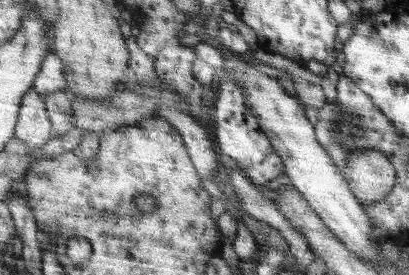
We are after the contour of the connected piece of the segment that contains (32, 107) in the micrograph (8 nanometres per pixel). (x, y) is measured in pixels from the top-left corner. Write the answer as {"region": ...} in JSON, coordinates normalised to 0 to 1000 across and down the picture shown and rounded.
{"region":[[[88,327],[66,331],[46,404],[39,498],[73,535],[100,538],[132,498],[127,469],[132,455],[125,447],[112,367]]]}

